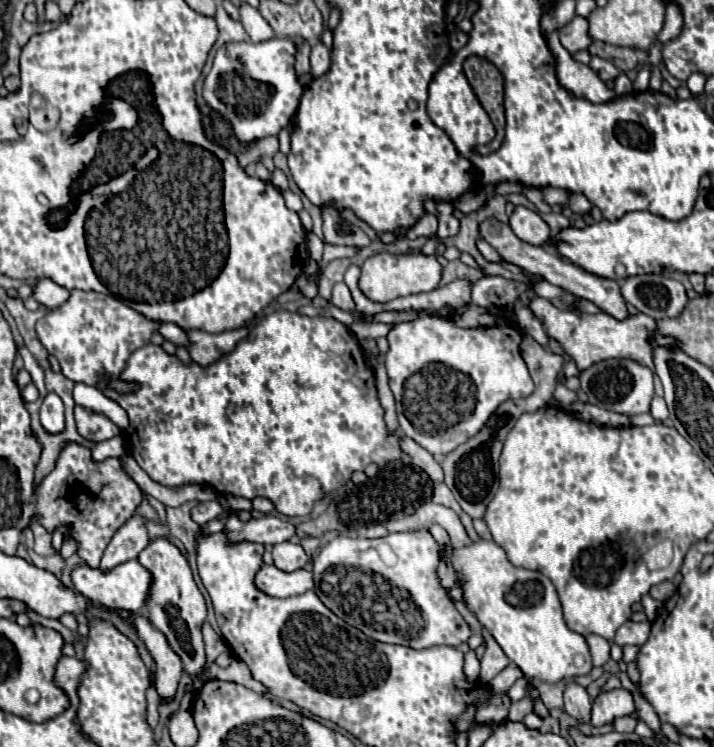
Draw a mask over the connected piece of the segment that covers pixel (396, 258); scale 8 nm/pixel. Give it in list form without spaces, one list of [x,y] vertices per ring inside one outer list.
[[[380,253],[380,255],[374,255],[374,257],[364,261],[362,275],[360,275],[360,289],[368,299],[386,303],[386,301],[392,301],[396,297],[436,289],[436,285],[440,281],[440,273],[442,273],[442,269],[440,269],[434,255],[426,257],[422,253],[420,255],[388,255],[388,253]]]

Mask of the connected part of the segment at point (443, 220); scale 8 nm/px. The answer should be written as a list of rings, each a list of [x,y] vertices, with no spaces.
[[[436,203],[438,211],[440,211],[440,227],[438,227],[438,237],[440,239],[450,239],[450,237],[456,237],[458,231],[460,231],[460,223],[456,217],[452,217],[452,205],[450,203]]]

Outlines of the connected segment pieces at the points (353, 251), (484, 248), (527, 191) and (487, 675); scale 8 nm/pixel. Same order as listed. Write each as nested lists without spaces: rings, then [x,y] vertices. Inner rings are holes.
[[[326,243],[324,245],[324,257],[322,257],[322,265],[328,265],[328,261],[332,259],[346,259],[346,257],[354,257],[358,255],[358,247],[346,247],[346,245],[332,245]]]
[[[478,239],[476,245],[478,245],[478,251],[484,255],[486,261],[490,261],[490,263],[502,263],[502,261],[504,261],[504,259],[498,255],[498,251],[496,251],[494,247],[490,247],[484,239]]]
[[[524,186],[523,194],[531,201],[536,208],[539,210],[538,212],[541,214],[546,214],[552,211],[551,206],[549,206],[544,200],[542,196],[541,189],[535,187]]]
[[[482,627],[482,636],[484,641],[486,641],[486,653],[484,653],[482,661],[480,661],[480,663],[482,663],[480,677],[482,677],[484,681],[490,681],[490,679],[494,679],[504,667],[508,667],[510,659],[506,657],[506,653],[500,649],[500,645],[496,643],[494,637],[492,637],[484,627]]]

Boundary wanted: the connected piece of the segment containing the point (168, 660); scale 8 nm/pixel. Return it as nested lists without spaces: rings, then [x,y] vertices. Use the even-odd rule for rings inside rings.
[[[136,617],[136,631],[140,639],[146,643],[148,651],[156,661],[154,673],[154,687],[162,699],[162,703],[170,703],[176,697],[178,681],[182,677],[182,663],[180,657],[170,649],[166,637],[144,617]]]

